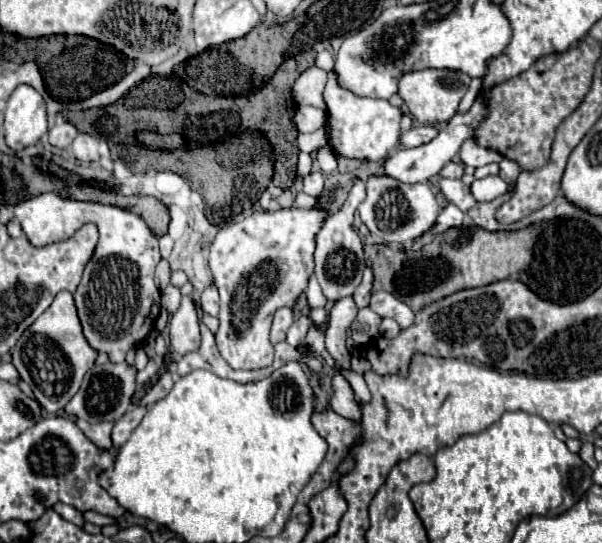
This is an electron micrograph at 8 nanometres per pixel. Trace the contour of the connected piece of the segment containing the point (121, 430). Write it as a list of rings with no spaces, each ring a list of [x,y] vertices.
[[[133,407],[131,411],[127,411],[127,413],[115,423],[113,433],[111,433],[111,439],[113,439],[113,445],[115,445],[115,447],[121,447],[121,445],[129,439],[129,435],[135,431],[137,423],[143,419],[145,413],[147,413],[145,407]]]

